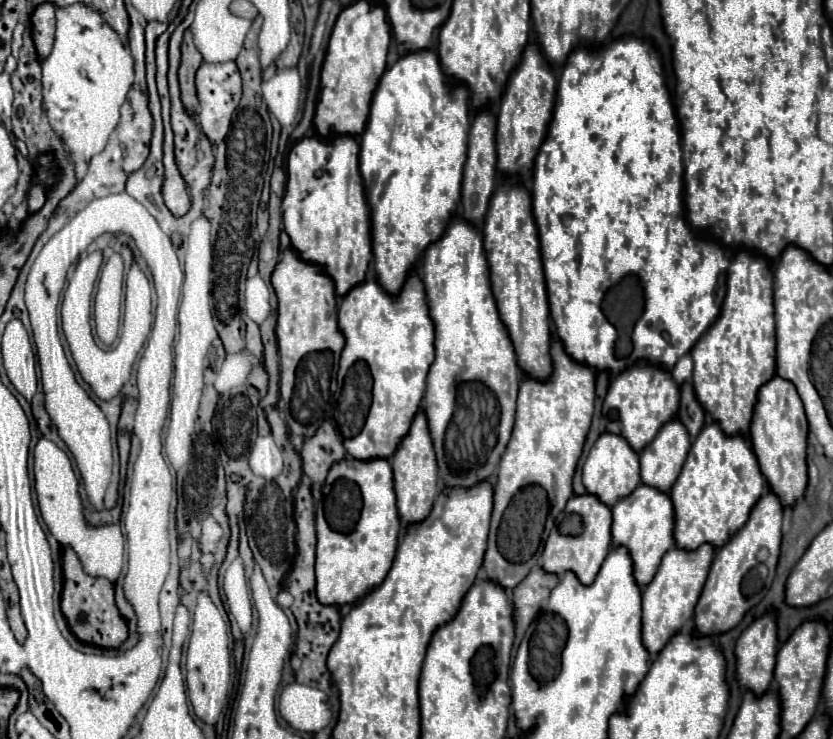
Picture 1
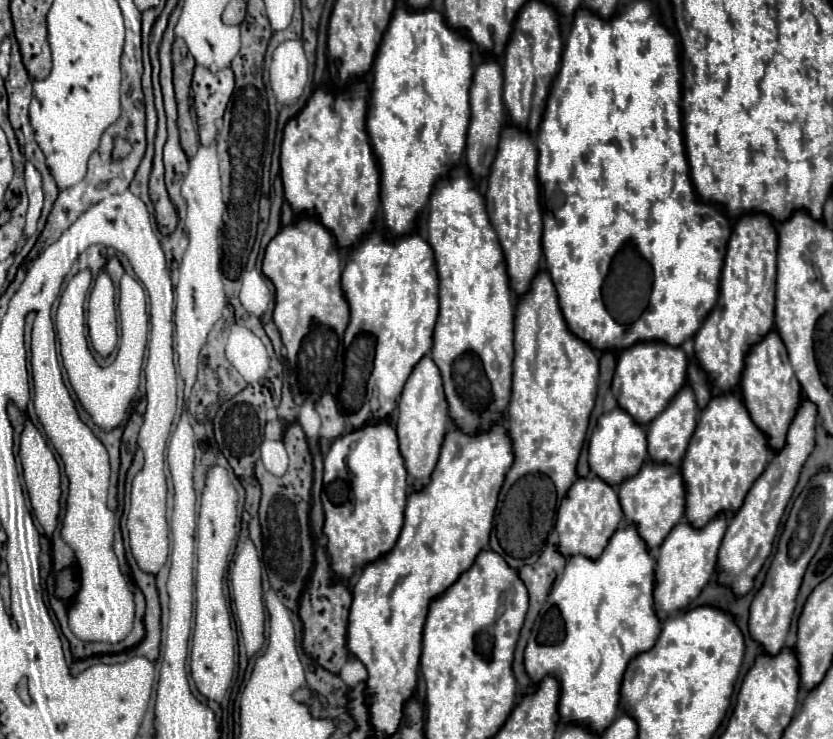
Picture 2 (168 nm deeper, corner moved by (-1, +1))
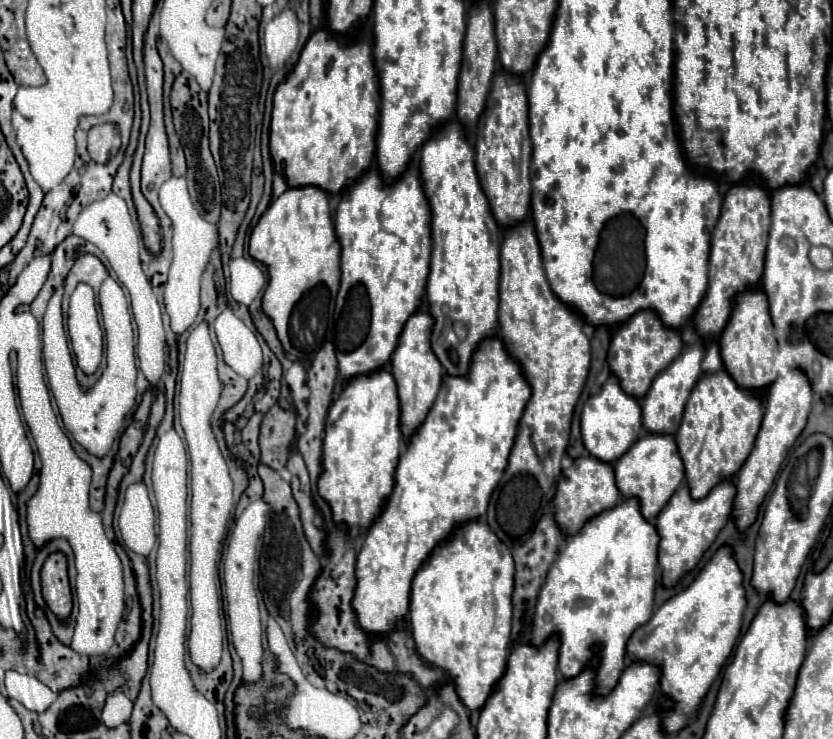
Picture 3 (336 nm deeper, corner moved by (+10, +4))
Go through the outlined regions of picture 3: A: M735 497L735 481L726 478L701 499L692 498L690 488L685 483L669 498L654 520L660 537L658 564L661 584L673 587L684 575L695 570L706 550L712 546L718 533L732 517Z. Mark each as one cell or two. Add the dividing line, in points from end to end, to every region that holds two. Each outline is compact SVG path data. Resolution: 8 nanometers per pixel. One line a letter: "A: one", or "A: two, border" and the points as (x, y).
A: one

